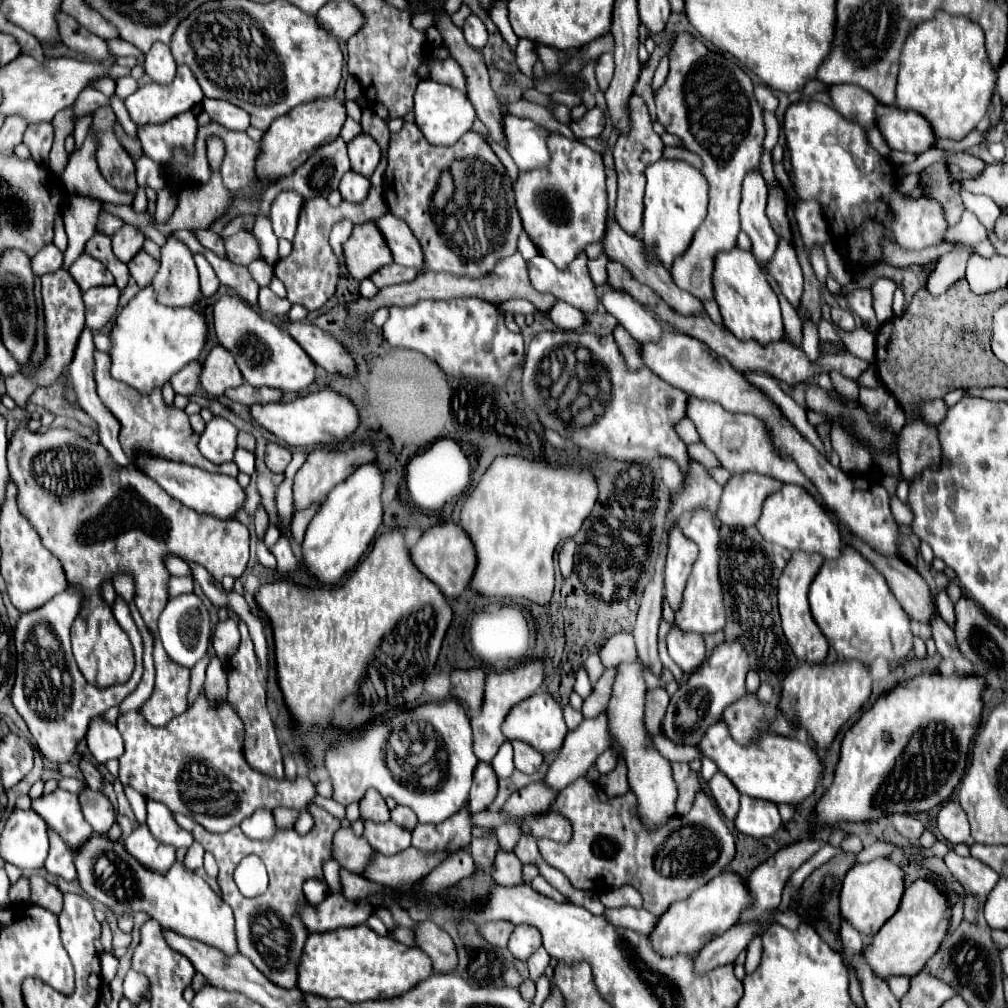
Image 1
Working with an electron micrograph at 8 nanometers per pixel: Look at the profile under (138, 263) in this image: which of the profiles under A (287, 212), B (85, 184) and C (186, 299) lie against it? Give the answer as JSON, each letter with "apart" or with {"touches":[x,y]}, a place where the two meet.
{"A":"apart","B":"apart","C":{"touches":[156,272]}}

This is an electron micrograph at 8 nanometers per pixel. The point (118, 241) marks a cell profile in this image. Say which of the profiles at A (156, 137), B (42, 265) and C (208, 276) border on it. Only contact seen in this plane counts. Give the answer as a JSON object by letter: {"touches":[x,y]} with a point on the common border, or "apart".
{"A":"apart","B":"apart","C":"apart"}

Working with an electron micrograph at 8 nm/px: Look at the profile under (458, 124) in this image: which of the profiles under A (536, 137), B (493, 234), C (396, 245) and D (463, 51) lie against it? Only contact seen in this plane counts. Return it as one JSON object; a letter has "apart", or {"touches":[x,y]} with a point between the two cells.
{"A":"apart","B":{"touches":[430,142]},"C":"apart","D":{"touches":[471,103]}}

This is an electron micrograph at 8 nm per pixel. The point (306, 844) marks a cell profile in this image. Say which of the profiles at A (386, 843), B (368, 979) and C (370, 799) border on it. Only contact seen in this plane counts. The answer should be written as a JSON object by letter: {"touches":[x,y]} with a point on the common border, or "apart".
{"A":"apart","B":{"touches":[300,960]},"C":"apart"}

